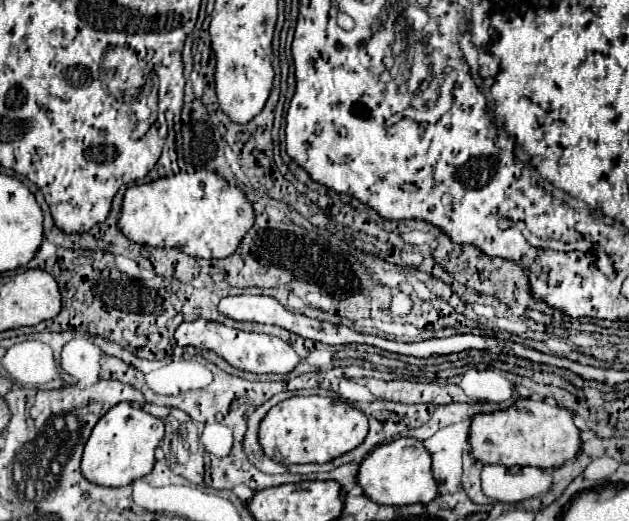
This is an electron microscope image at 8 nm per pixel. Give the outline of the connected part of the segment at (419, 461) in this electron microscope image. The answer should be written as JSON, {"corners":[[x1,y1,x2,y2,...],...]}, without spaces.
{"corners":[[400,437,392,443,376,447,362,463,358,471,358,485,364,493,380,505,412,505,430,503,438,497,438,481,432,475,432,457,424,443,414,437]]}

